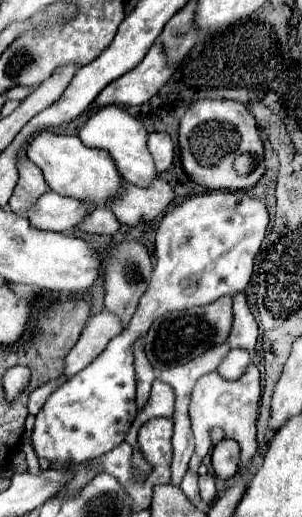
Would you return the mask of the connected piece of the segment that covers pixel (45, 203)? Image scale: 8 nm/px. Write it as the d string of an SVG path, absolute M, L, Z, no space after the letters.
M54 191L42 195L36 201L36 205L26 213L30 223L34 223L36 229L40 227L44 231L72 231L86 215L88 215L86 203L58 195Z

